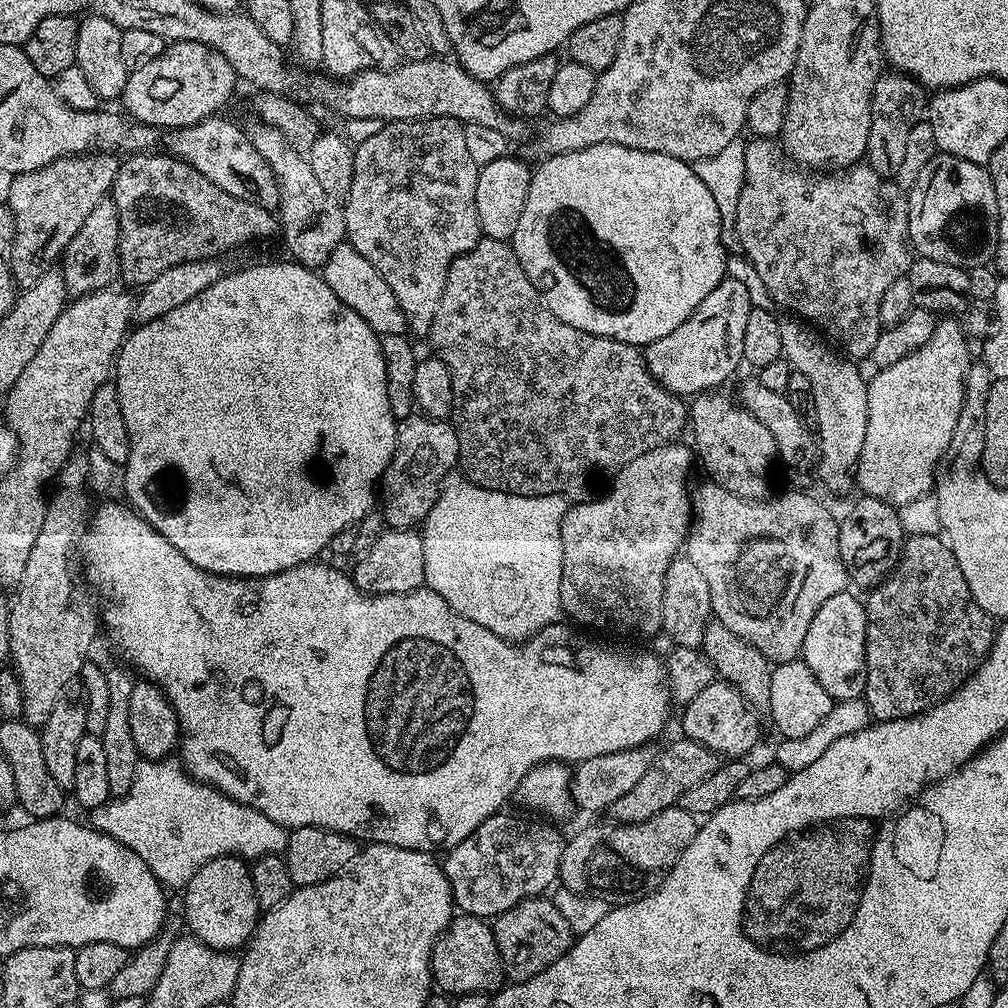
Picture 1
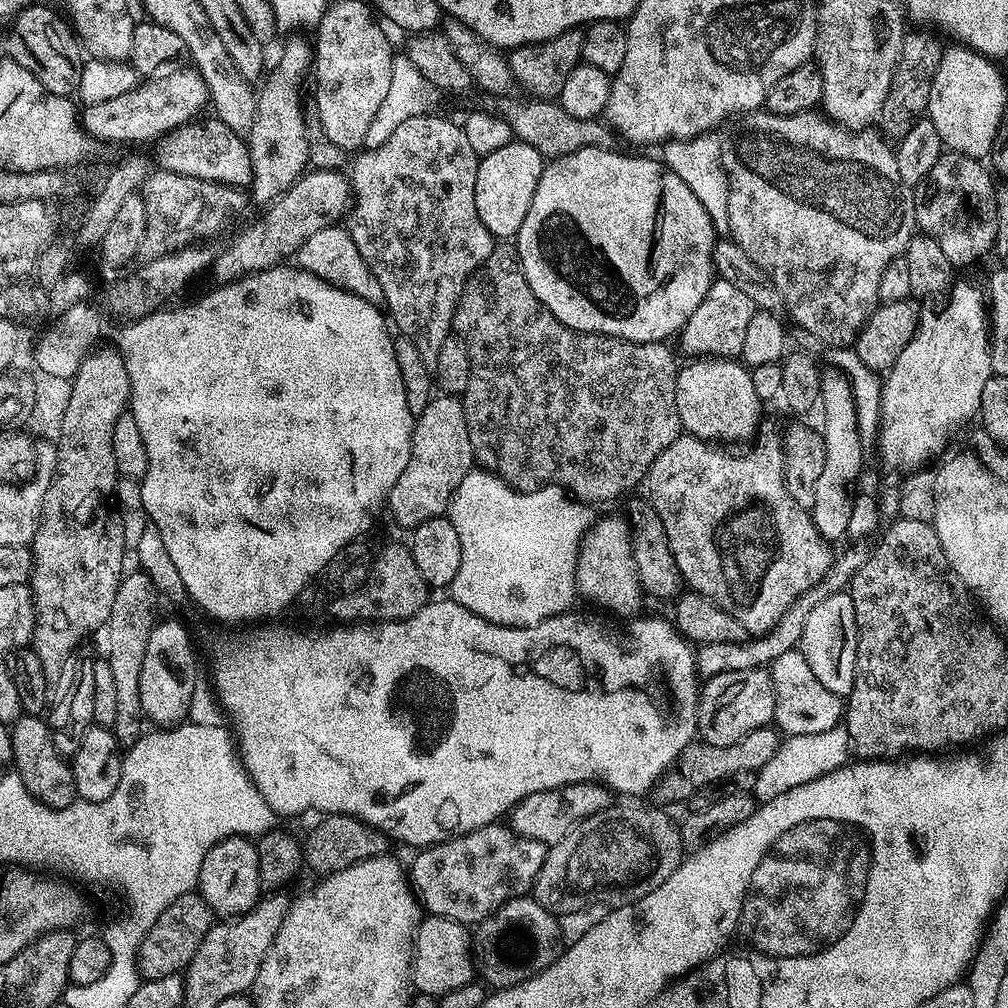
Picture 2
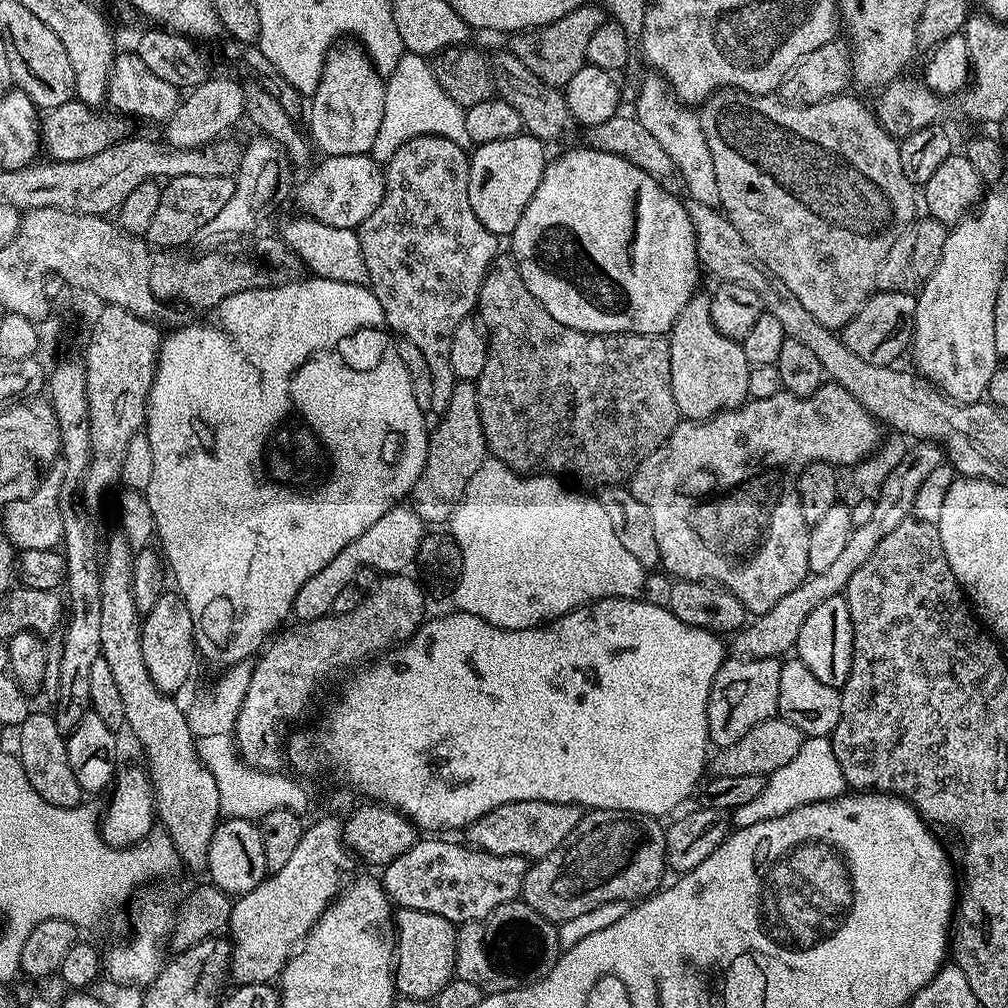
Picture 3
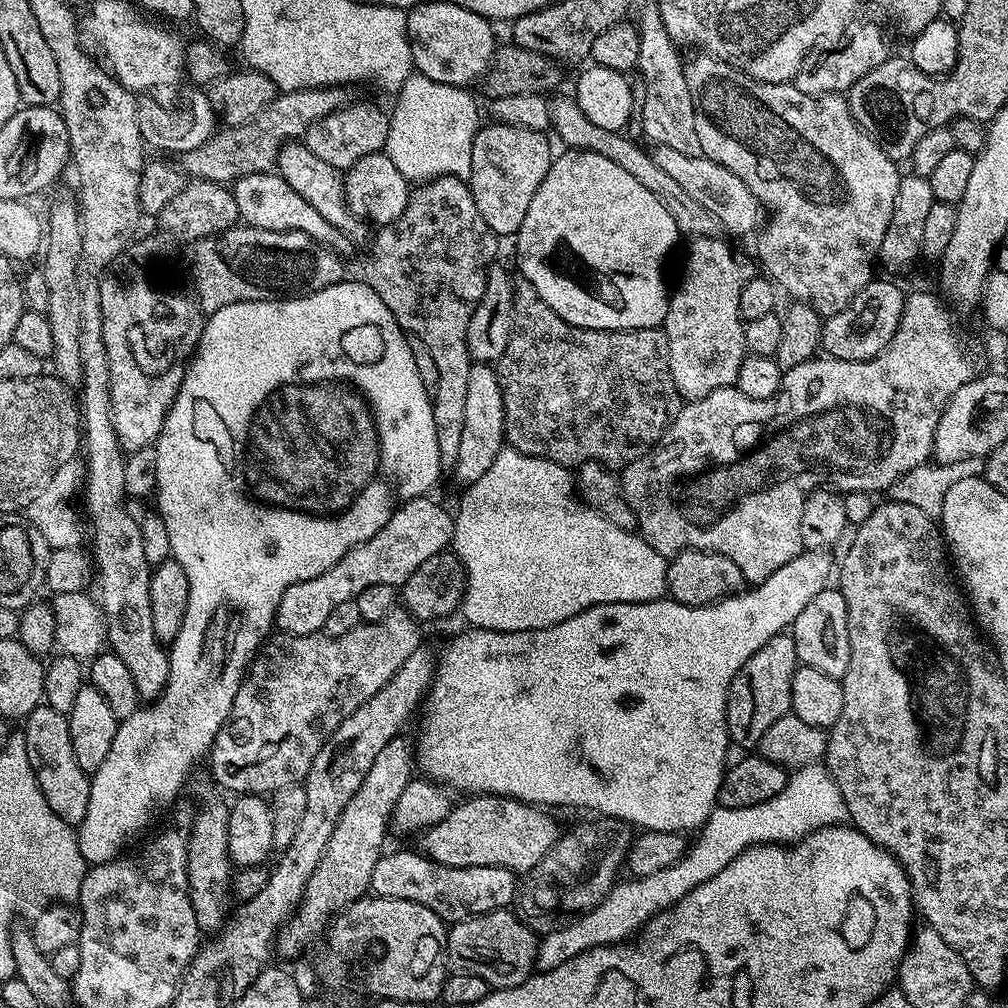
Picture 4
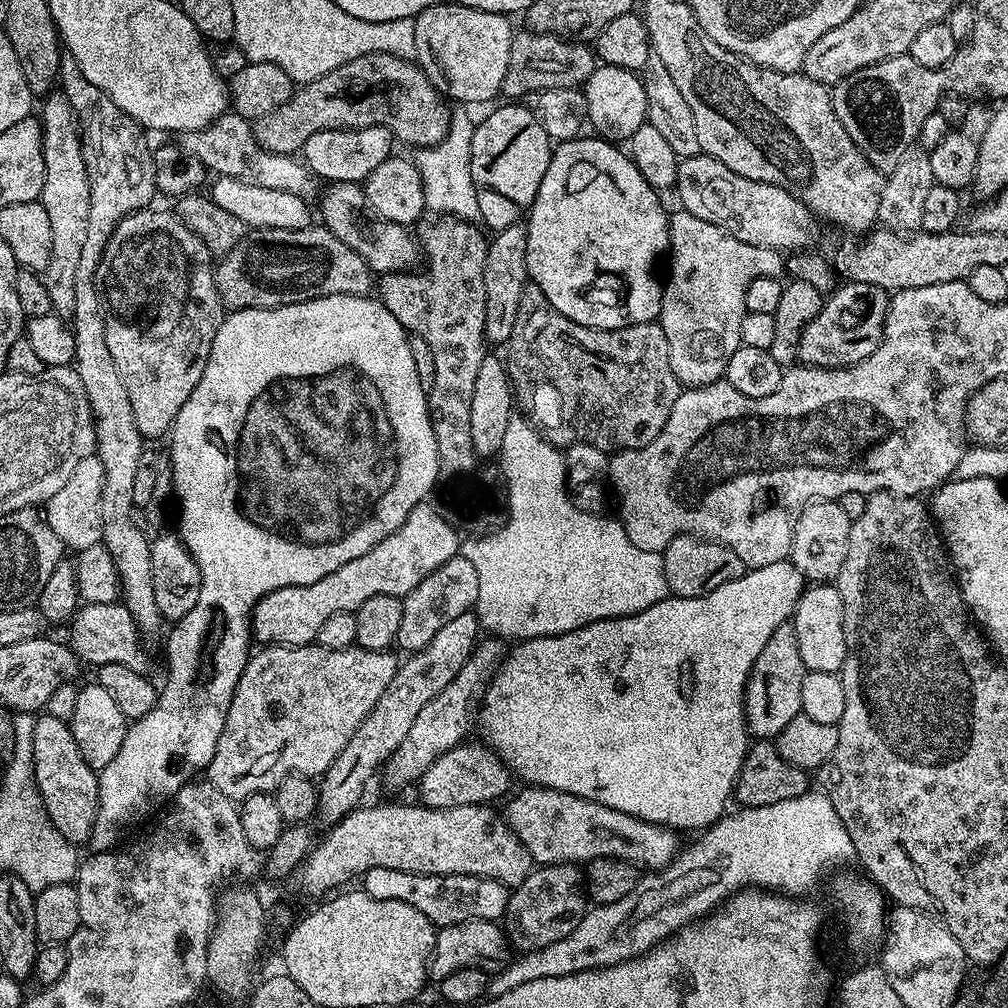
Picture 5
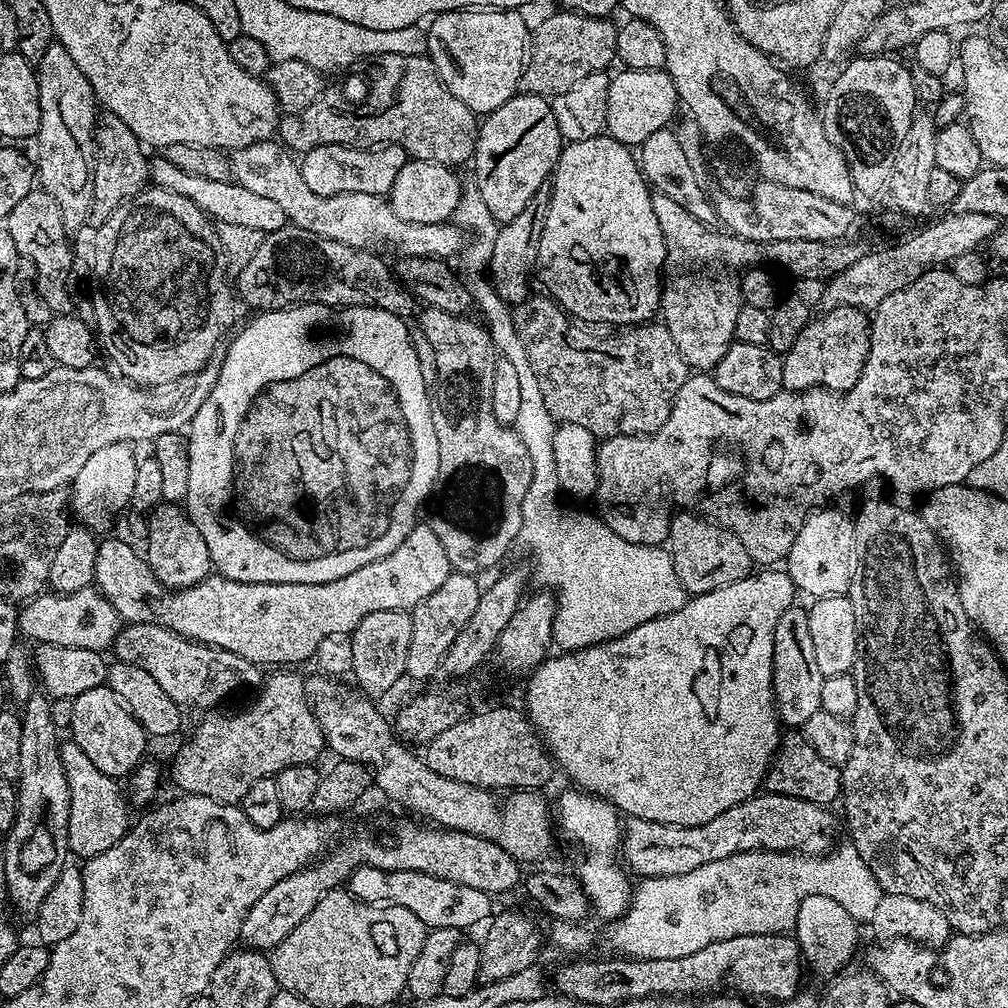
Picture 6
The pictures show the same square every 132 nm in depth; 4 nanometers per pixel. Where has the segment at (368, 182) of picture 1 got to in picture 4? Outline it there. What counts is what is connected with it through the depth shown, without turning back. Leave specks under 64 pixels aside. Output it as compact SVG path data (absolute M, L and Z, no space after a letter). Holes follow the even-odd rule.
M438 176L417 183L408 193L402 214L398 214L394 222L383 225L377 232L380 233L371 237L367 249L368 265L362 276L374 294L386 302L386 310L394 314L405 333L419 338L434 357L438 366L438 382L430 392L434 434L438 434L441 465L450 470L455 467L458 445L462 442L462 422L466 422L466 386L470 382L470 370L474 363L466 346L466 326L470 326L470 314L474 314L486 290L488 270L497 259L498 237L490 230L490 226L486 226L482 214L478 214L471 187L459 176Z

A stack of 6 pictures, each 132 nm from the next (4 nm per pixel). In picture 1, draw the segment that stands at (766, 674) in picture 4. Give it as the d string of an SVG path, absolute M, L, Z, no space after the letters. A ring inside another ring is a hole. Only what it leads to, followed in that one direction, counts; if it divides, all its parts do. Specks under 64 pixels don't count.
M719 678L713 680L710 686L706 686L706 690L698 693L689 704L683 705L682 712L684 717L681 718L680 724L684 727L683 735L689 740L706 746L721 758L747 757L749 755L747 752L760 740L760 720L756 717L759 715L744 701L740 691L727 680Z

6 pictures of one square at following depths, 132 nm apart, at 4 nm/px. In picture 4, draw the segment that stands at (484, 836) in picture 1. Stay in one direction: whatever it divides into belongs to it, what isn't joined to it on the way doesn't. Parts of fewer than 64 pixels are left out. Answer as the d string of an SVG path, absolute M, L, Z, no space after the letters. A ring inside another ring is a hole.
M419 851L392 852L381 855L374 866L371 891L382 898L398 898L418 902L449 925L471 916L508 908L518 896L518 876L508 868L498 866L442 866Z

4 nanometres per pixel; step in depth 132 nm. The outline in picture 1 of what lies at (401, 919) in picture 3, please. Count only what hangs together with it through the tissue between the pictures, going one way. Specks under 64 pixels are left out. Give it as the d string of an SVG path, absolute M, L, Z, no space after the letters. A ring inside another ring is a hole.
M457 915L436 939L432 951L432 983L441 993L460 996L464 992L495 993L505 983L502 958L494 942L492 925L479 916Z

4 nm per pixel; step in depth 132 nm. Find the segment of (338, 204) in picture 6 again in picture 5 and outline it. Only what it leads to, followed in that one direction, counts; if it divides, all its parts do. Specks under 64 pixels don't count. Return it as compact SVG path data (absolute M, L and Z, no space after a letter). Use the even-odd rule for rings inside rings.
M228 112L215 123L183 137L183 147L204 163L205 169L216 176L238 178L250 186L266 186L266 190L286 190L286 194L307 197L314 183L307 167L295 155L283 156L266 150L256 140L253 125L243 116Z

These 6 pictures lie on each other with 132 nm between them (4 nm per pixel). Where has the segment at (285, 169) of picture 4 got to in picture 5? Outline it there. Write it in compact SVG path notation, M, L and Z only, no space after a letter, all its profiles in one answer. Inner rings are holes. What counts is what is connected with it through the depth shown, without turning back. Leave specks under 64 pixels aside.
M336 182L331 185L331 188L332 190L324 200L323 227L328 228L330 234L334 234L334 238L338 238L338 242L346 242L346 246L350 246L350 250L354 250L354 254L362 254L364 261L372 267L373 273L408 274L415 269L412 267L419 260L421 263L421 245L408 233L411 231L405 225L373 218L371 215L364 216L366 201L364 189L359 183L341 184Z

